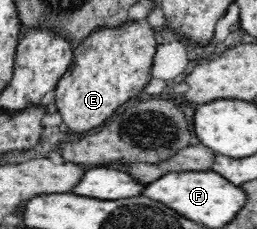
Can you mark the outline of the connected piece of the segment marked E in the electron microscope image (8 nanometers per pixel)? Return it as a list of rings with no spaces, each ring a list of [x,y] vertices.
[[[146,18],[139,23],[130,19],[129,22],[124,22],[120,26],[102,26],[79,44],[74,45],[72,65],[68,72],[60,77],[55,88],[55,104],[62,116],[63,129],[78,134],[88,132],[106,123],[124,102],[131,98],[136,100],[139,95],[143,95],[144,87],[152,77],[151,68],[156,49],[154,29],[150,27]]]

